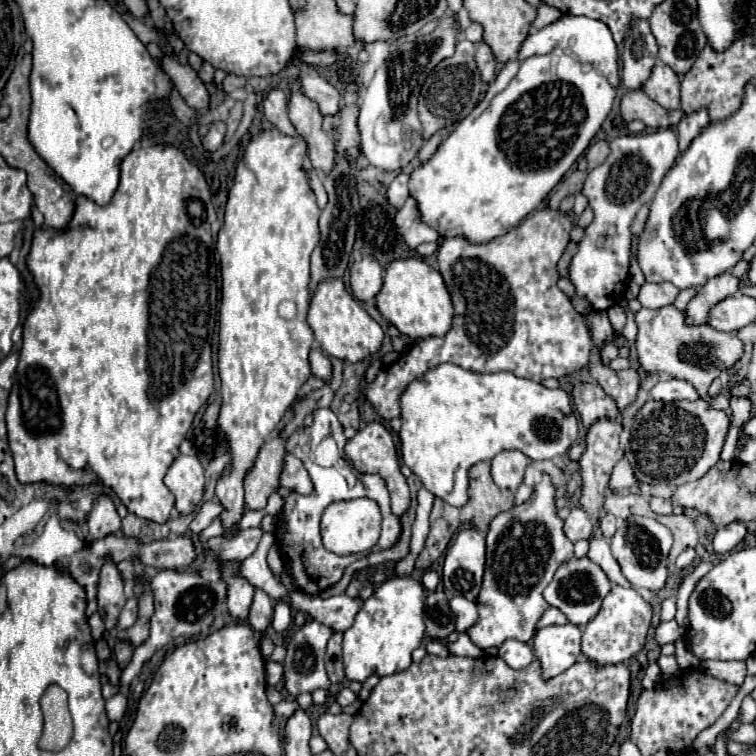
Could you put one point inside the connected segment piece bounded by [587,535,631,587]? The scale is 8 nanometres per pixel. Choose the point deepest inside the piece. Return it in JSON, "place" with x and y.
{"place":[599,552]}

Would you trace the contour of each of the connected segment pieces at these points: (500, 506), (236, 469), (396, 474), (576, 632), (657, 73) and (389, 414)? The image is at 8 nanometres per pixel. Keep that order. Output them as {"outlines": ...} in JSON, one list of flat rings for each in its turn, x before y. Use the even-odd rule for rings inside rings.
{"outlines":[[[477,463,471,467,469,503,459,509,459,517,455,517,457,527,471,523,479,531,487,531,495,515,509,511,515,505,515,495,507,489,499,489,491,479,489,469,489,463]],[[277,129,271,131,263,131,257,137,251,139,251,143,245,149,243,159,237,165,237,175,235,175,235,183,229,191,229,201,225,205,225,221,223,227,219,231,219,239,217,239,217,251,219,251,219,259,221,259,221,277,223,277,223,285,221,285,221,309,219,309,219,375,221,375,221,397,223,397,223,405,221,405,221,413,219,413,219,429,227,435,229,445,231,445,231,471,227,475,223,475,217,481,217,489,215,495,221,501,221,505,225,507,225,511,221,513,221,521,225,523,225,527,229,529,231,525,235,525,241,519,243,513,243,477,249,471,249,467,253,465,253,459,259,451,259,447,263,445,265,439,269,439,271,431,279,425,281,417,285,415,285,411,293,405,293,401,297,399,297,391,301,389,301,385,311,377,311,367,309,367,309,351,311,351,311,343,313,343,313,331,307,323,307,311,309,311,309,259,311,253,315,249,315,245,319,243,319,207,315,203,315,195,307,183,307,173,301,169,303,161,307,155,307,145,301,137,285,137,281,135]],[[373,421,373,423,367,423,361,431,357,431,357,435,353,439,347,441,345,445,345,455,351,459,353,467,359,471,359,473,377,473,385,479,387,483,387,489,391,493,391,513,401,517,409,503,411,503,411,497,409,497,409,487,407,487,407,481,401,473,401,465,399,465,399,459,397,459,397,449,395,449,395,443,393,443,393,437,391,433,387,431,387,427,379,421]],[[573,623,543,627,533,637,533,651,543,665,543,677,555,677,579,659,581,629]],[[657,63,643,83,643,91,665,109,679,109,679,77,665,63]],[[547,205,527,215,515,229,499,239,491,239,489,243,471,243,465,237,443,239,437,249,439,273,445,279,447,291,453,301,453,325,443,337,425,337,411,345,389,369,381,371,373,383,365,387,367,399,373,403,375,411,385,419,401,417,399,399,403,391,409,387,413,379,423,377,429,369,435,369,441,363,455,363,463,369,475,373,497,373,497,371,513,371,519,377,533,379,541,383,543,379,561,375,571,375,587,367,589,355,593,349,593,337,589,331,589,323,585,315,577,313,571,305,571,299,557,287,559,271,557,263,567,249,569,233,571,233,571,217,561,213,559,209,549,209]]]}

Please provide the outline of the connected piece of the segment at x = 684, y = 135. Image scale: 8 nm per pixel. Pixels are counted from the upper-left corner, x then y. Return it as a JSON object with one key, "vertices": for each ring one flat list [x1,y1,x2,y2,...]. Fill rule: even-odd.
{"vertices":[[701,107,699,111,687,113,679,125,677,125,677,135,679,135,679,149,685,151,689,147,689,143,699,135,699,131,703,127,707,127,707,123,711,123,709,115,707,115,707,107]]}

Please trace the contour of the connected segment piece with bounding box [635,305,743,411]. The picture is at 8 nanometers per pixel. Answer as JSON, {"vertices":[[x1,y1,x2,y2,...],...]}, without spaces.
{"vertices":[[673,305,661,307,661,309,641,309,635,313,635,323,637,323,637,355,639,363,647,373,667,373,677,379,689,381,699,397,715,409,729,409,729,399,725,395,711,397,709,385,723,369,733,367,733,363,743,355,743,343,737,337,737,333,723,333,717,329,711,329,709,325,685,325,683,323,683,311,675,309]]}

